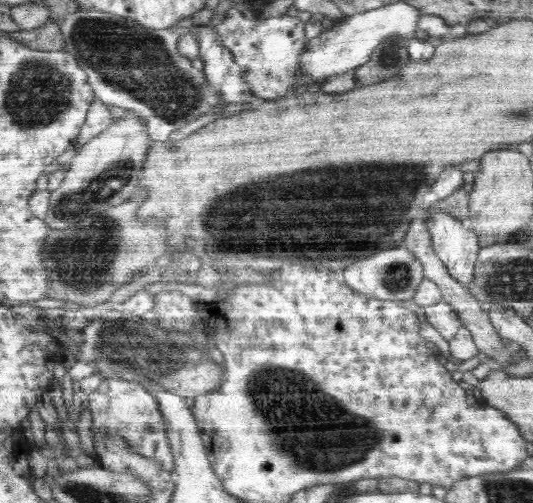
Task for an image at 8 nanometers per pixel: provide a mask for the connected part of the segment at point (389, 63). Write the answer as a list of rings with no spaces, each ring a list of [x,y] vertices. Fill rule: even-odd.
[[[401,36],[386,38],[372,53],[368,63],[353,70],[357,86],[370,86],[394,78],[401,69],[411,62],[406,43]]]

